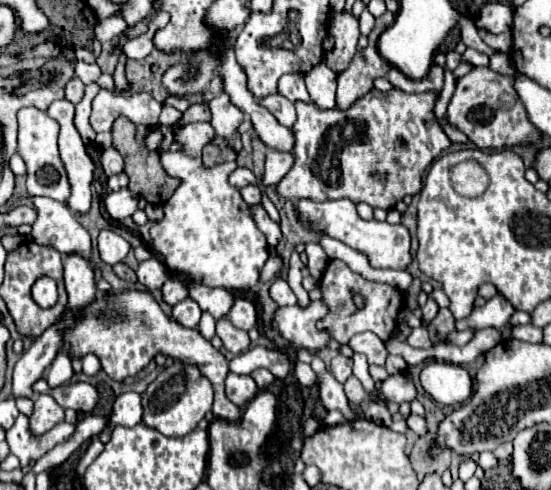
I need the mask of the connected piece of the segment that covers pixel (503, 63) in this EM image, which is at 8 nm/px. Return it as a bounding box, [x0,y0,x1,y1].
[488,52,516,76]

